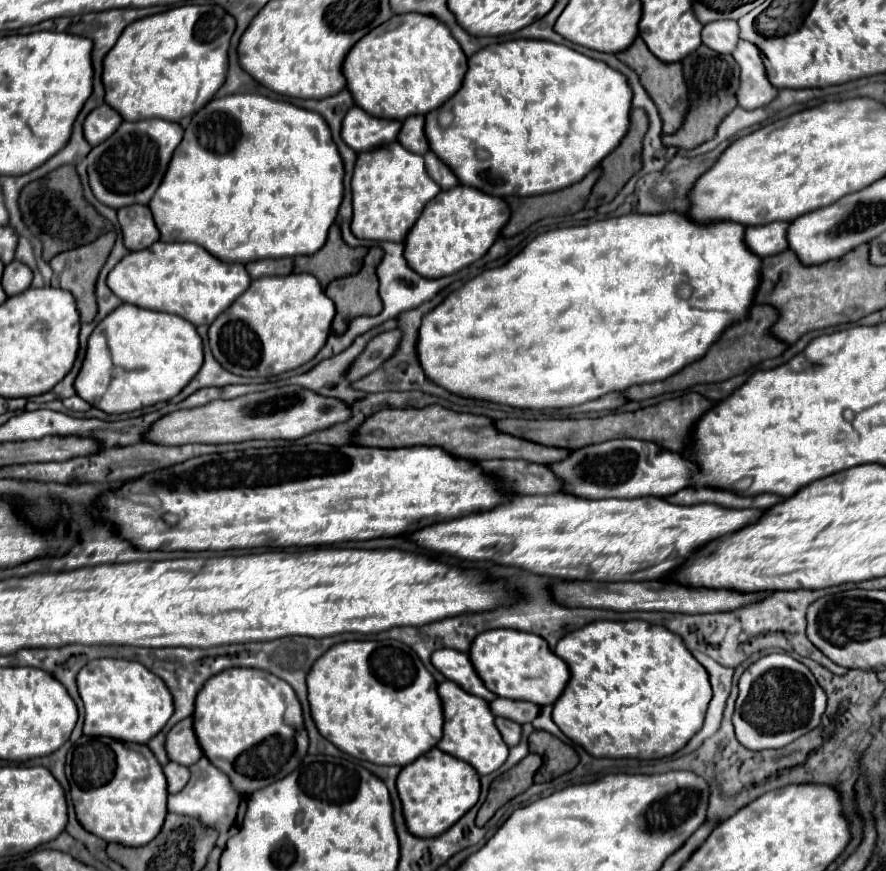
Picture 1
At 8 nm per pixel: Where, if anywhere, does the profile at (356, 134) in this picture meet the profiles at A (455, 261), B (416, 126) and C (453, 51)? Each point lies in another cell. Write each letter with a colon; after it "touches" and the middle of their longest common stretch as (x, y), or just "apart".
A: apart
B: touches (399, 130)
C: touches (375, 115)

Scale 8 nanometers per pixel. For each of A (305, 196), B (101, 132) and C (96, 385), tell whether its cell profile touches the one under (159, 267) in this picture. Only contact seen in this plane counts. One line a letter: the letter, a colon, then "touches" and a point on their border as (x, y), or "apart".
A: touches (206, 250)
B: apart
C: touches (162, 311)

